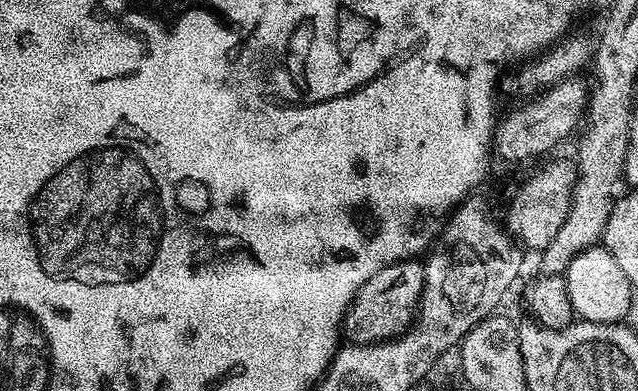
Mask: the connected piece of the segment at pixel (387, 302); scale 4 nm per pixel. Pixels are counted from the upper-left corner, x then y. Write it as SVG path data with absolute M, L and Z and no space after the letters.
M419 261L395 262L382 272L370 276L356 293L352 306L344 315L342 334L349 343L358 346L375 346L399 338L413 325L416 311L420 309L420 293L424 287L424 267Z

